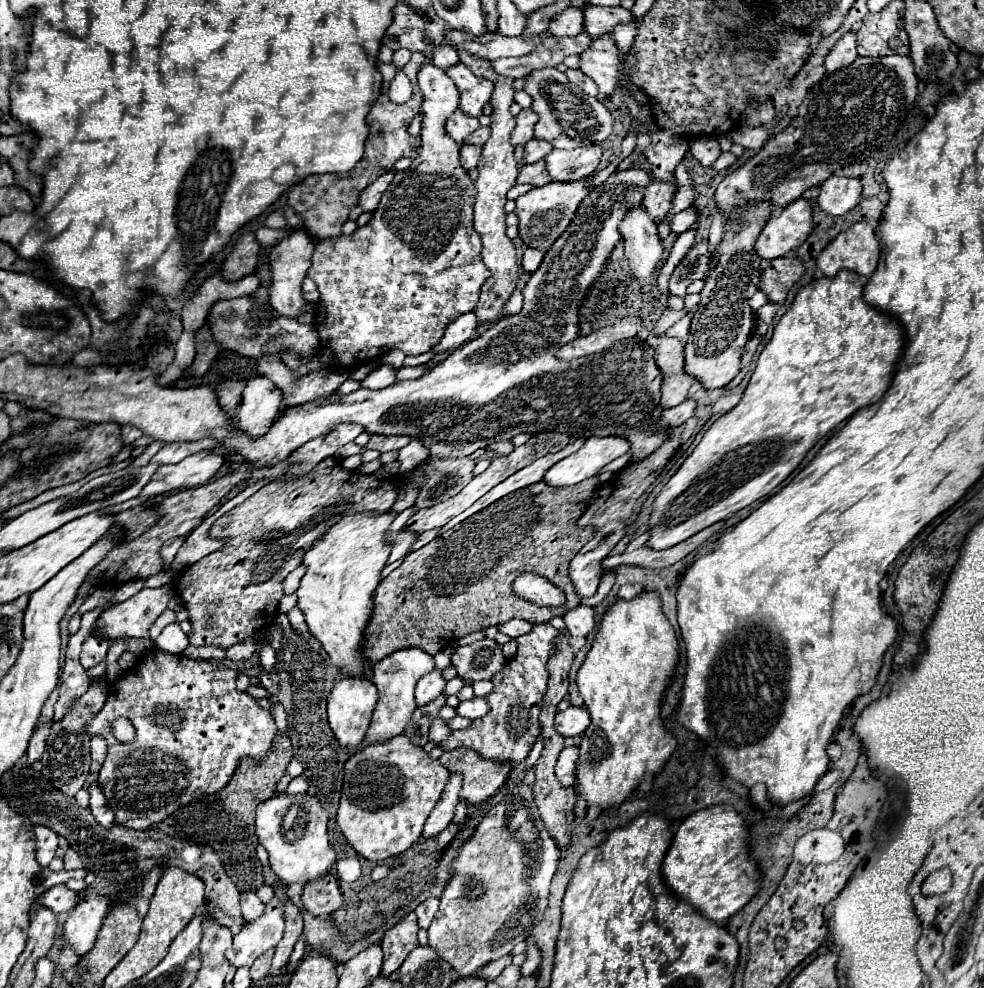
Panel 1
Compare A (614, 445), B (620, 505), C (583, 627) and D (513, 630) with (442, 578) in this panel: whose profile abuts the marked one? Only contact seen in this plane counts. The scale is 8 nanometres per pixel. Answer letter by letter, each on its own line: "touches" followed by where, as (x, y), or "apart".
A: touches (567, 485)
B: touches (569, 564)
C: touches (571, 608)
D: touches (517, 618)

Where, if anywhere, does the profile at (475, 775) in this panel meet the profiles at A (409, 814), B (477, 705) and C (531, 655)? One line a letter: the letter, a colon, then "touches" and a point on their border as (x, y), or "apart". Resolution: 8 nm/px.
A: touches (444, 766)
B: apart
C: touches (481, 755)

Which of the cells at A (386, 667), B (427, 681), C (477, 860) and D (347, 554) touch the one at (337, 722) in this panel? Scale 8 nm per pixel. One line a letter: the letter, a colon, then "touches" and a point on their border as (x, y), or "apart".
A: touches (373, 710)
B: apart
C: apart
D: touches (358, 677)

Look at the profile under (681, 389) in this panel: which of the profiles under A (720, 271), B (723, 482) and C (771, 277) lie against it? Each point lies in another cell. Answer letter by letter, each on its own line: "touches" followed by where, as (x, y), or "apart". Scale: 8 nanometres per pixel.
A: touches (684, 363)
B: apart
C: apart

